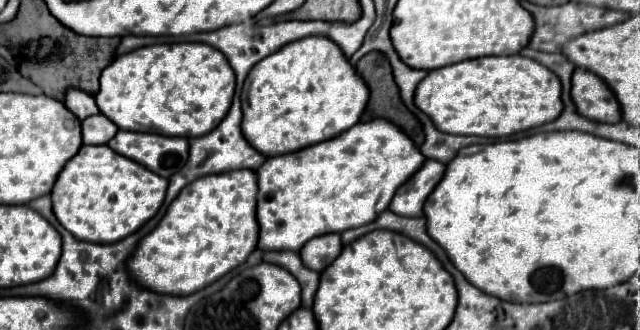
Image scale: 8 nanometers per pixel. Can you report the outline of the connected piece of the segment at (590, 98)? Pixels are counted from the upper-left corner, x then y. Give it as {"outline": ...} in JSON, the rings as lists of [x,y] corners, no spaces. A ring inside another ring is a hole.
{"outline":[[[575,70],[571,100],[577,108],[577,114],[589,120],[603,124],[617,124],[617,120],[621,120],[619,102],[613,92],[605,86],[605,82],[601,82],[599,76],[587,70]]]}

